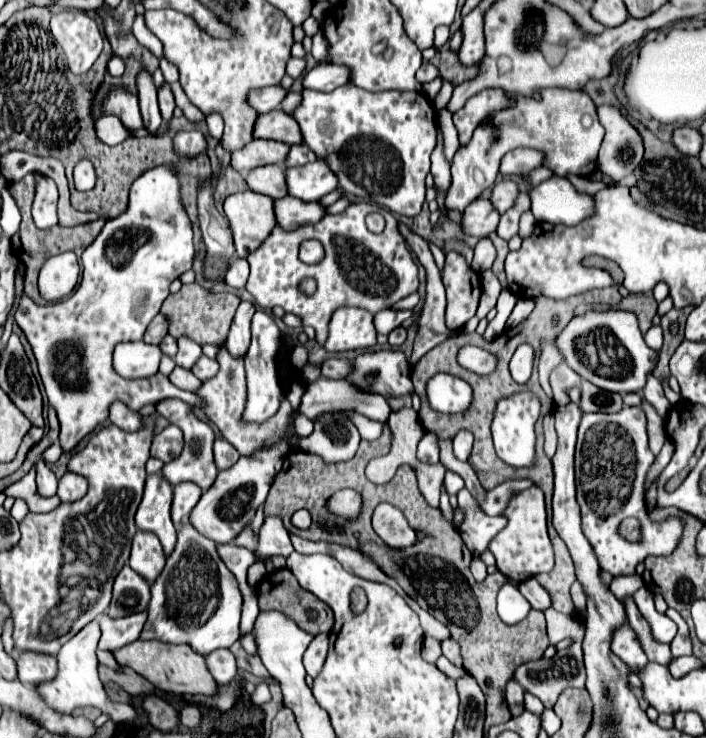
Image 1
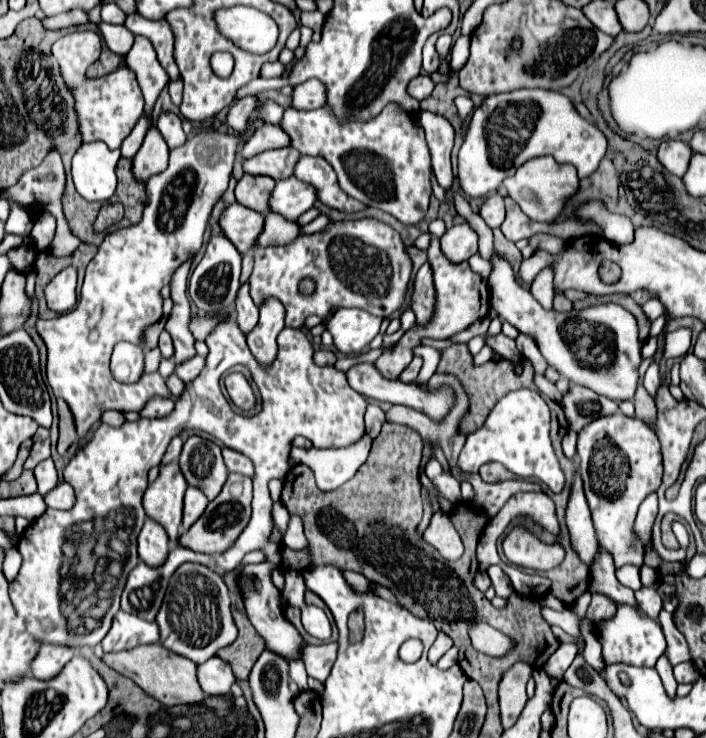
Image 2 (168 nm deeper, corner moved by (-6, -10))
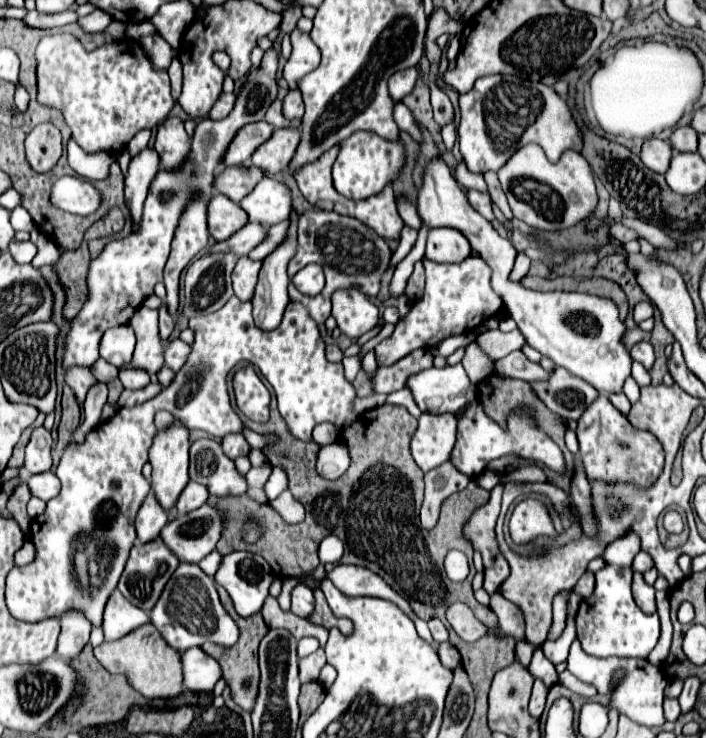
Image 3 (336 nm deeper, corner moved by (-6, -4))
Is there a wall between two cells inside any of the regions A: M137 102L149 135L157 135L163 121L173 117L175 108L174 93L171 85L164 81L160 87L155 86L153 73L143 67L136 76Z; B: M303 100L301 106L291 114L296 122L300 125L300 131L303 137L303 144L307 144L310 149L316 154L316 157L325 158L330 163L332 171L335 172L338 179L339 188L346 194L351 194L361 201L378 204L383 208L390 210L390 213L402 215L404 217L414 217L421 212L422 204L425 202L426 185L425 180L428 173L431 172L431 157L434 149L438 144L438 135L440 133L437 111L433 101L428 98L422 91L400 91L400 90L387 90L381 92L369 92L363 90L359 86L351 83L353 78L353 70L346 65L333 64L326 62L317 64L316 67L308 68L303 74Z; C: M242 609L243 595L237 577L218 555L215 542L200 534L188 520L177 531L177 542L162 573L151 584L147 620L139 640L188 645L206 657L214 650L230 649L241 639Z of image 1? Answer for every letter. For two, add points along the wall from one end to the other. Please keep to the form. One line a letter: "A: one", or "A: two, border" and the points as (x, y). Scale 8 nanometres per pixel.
A: two, border (157, 87), (156, 98), (163, 120)
B: two, border (350, 83), (339, 85), (329, 91), (312, 88), (304, 89)
C: one

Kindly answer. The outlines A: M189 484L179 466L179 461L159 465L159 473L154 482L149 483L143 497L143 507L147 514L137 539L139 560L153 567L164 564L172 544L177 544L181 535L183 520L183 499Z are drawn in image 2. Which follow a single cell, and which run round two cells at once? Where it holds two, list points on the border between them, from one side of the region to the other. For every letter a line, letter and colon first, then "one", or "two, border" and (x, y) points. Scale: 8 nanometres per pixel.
A: two, border (147, 517), (149, 516), (154, 519), (164, 529), (172, 543)

